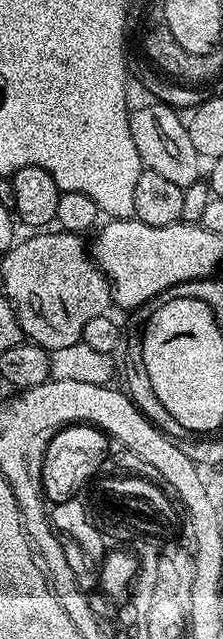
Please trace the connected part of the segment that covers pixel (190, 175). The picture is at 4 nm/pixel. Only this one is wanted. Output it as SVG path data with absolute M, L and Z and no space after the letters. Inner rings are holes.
M158 102L151 104L138 111L136 109L130 115L132 139L139 151L141 163L146 169L159 172L160 176L166 177L181 189L190 187L191 184L200 181L203 162L191 141L189 127L174 107Z

